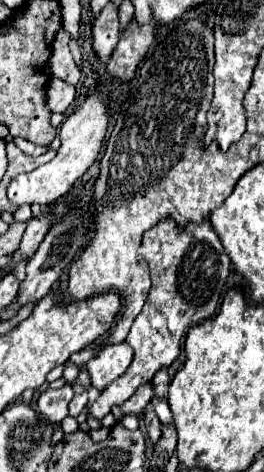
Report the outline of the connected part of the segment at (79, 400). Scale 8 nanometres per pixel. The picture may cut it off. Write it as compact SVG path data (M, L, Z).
M84 391L80 395L74 395L74 399L70 401L70 415L72 417L80 415L80 411L86 407L86 403L88 403L88 391Z

